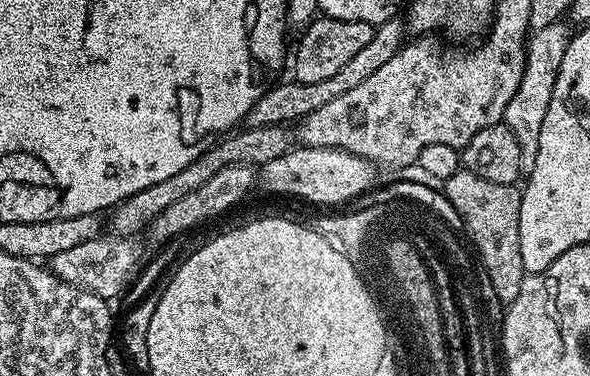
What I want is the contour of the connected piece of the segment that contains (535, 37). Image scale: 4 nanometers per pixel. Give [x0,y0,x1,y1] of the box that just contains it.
[504,21,571,172]

